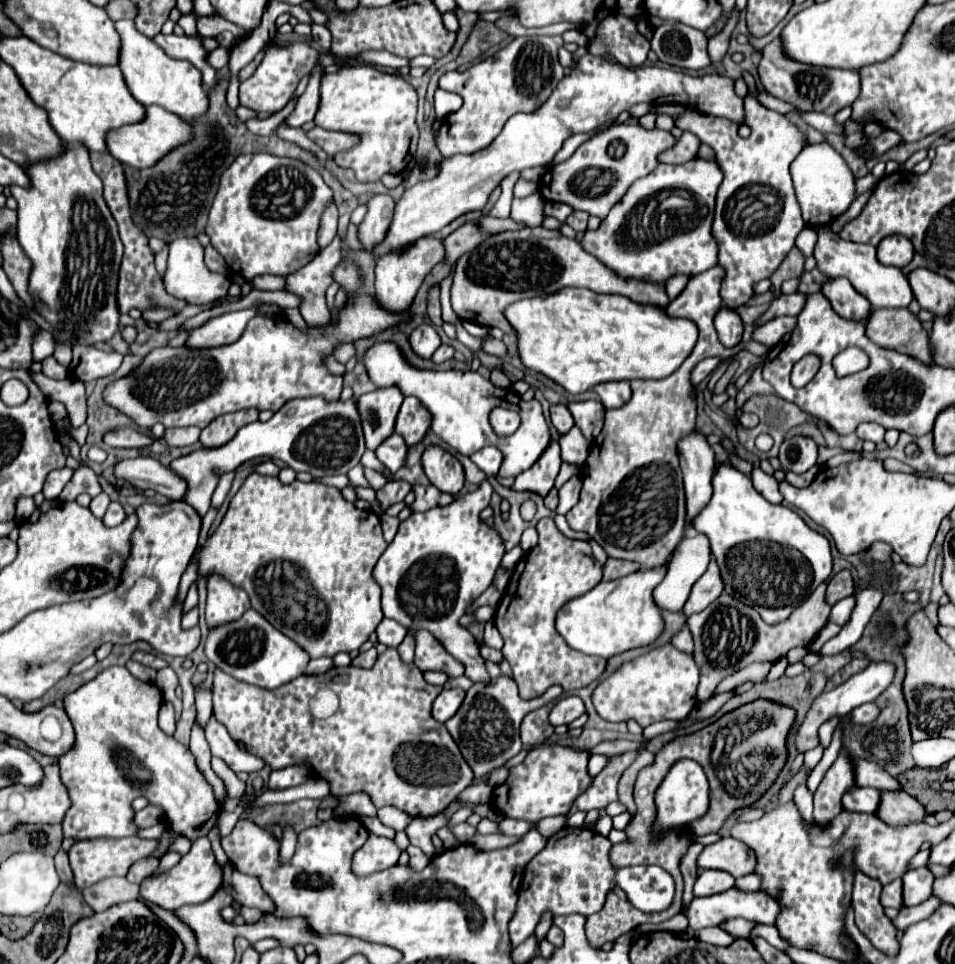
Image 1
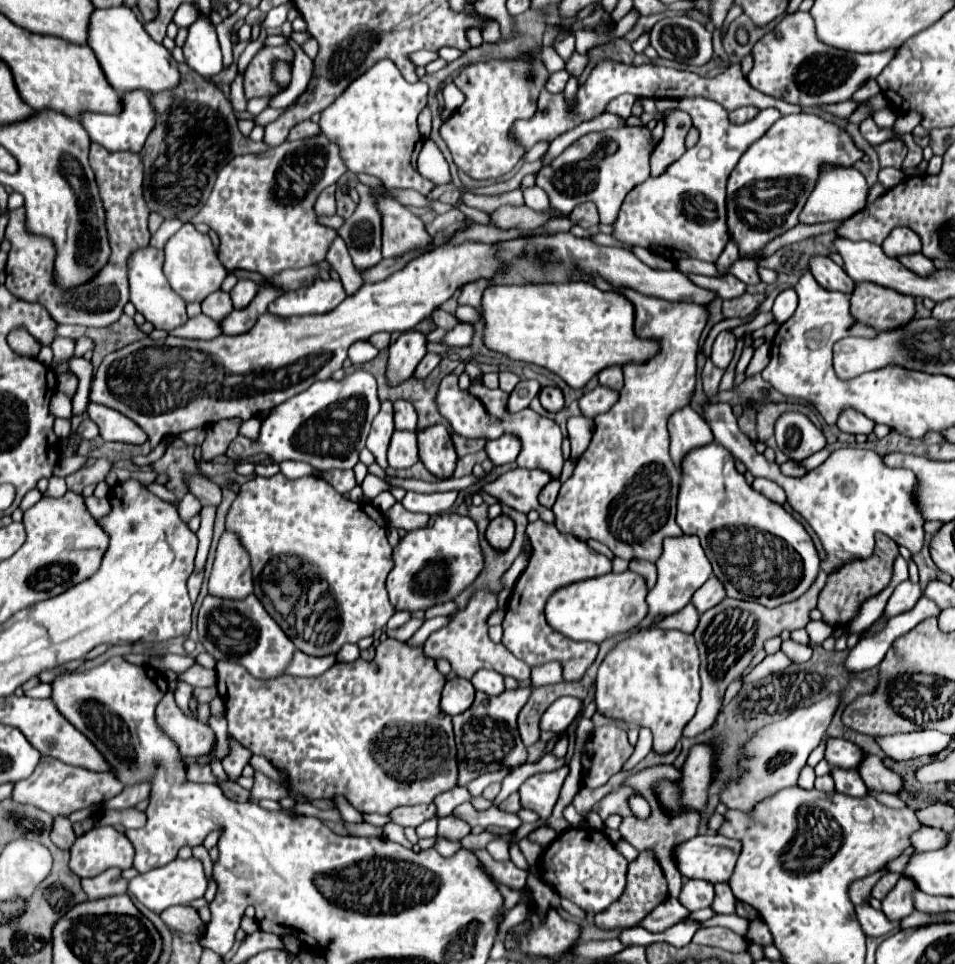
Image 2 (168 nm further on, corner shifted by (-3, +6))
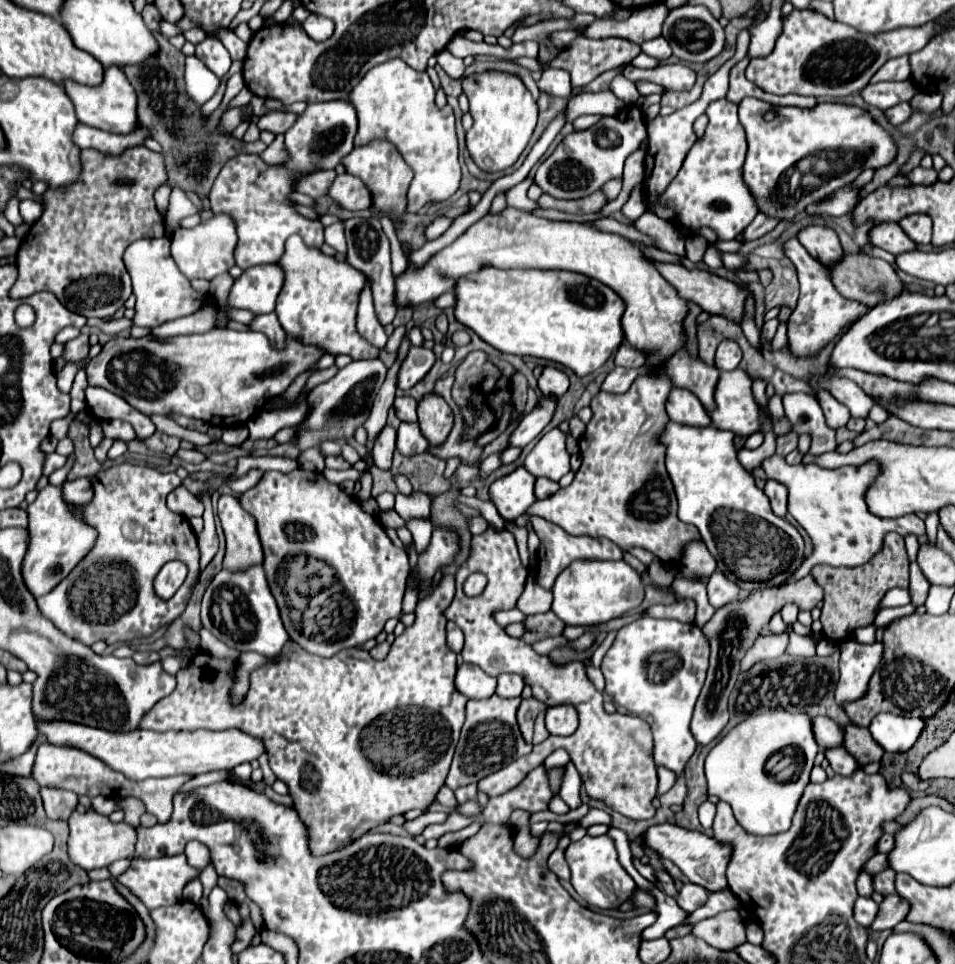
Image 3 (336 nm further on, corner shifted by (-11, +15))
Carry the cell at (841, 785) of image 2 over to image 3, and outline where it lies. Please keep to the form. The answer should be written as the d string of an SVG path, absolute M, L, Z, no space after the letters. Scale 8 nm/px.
M834 746L834 748L826 748L824 750L824 756L826 760L830 762L832 770L836 774L846 774L850 776L856 768L858 768L858 762L854 760L854 756L850 756L842 746Z

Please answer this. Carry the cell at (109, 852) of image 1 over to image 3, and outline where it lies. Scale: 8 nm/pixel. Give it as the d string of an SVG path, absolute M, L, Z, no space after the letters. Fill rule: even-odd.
M74 812L68 820L70 824L70 838L68 838L67 848L68 855L72 863L78 864L80 868L86 871L97 868L106 868L114 860L120 858L134 858L134 844L136 844L136 830L128 826L126 822L114 824L110 822L108 816L100 816L96 812ZM82 818L82 820L76 820ZM84 842L94 842L94 848L86 848Z

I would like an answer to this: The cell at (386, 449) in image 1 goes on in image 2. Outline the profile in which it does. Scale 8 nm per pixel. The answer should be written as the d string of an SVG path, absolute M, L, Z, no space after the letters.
M396 431L388 447L388 463L394 469L412 467L418 461L418 439L414 431Z

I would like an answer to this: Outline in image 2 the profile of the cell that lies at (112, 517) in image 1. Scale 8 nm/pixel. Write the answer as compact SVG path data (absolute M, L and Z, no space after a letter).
M94 495L86 499L86 507L88 507L88 511L92 513L94 519L102 519L102 517L106 517L106 515L110 513L110 509L112 509L108 497L104 497L104 499L96 499Z

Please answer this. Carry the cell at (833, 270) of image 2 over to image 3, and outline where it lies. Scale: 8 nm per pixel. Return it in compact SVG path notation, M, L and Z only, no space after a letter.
M806 226L798 232L798 240L824 266L844 254L838 234L826 226Z

